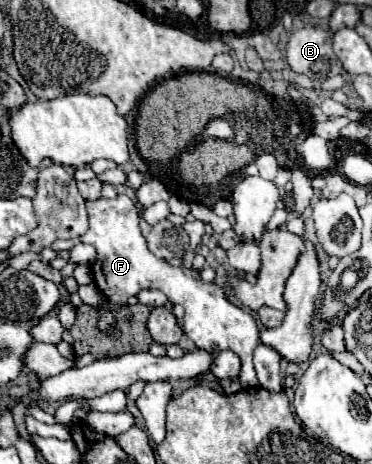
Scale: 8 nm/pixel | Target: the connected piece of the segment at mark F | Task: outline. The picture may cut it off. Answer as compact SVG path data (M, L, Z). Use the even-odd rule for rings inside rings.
M118 194L116 200L106 200L98 198L92 202L86 202L88 210L88 220L90 220L90 230L74 240L56 240L50 248L60 252L60 250L70 250L78 242L88 242L96 248L97 261L91 266L94 281L102 294L106 296L108 302L124 306L126 300L134 294L138 294L144 288L156 288L162 290L172 304L182 304L186 314L182 320L182 330L184 334L194 340L198 348L204 350L232 350L240 356L242 360L242 370L238 382L242 386L258 386L254 364L252 364L252 352L256 344L260 342L258 336L258 326L256 320L242 308L234 306L224 288L214 284L214 282L202 282L200 272L194 272L192 268L174 268L166 260L156 258L148 246L146 238L142 236L138 228L138 208L134 200L126 194Z

